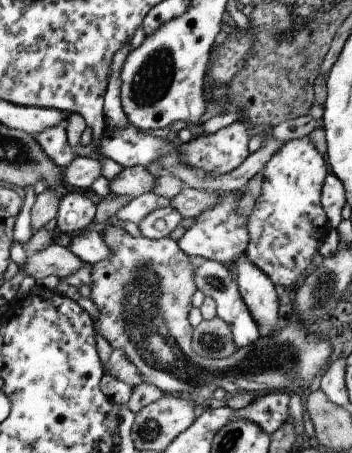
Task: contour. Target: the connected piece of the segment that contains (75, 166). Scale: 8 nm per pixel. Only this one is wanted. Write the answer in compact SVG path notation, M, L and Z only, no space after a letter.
M76 154L70 164L58 168L63 184L74 190L82 191L91 188L94 180L103 176L101 164L90 156L82 157Z

